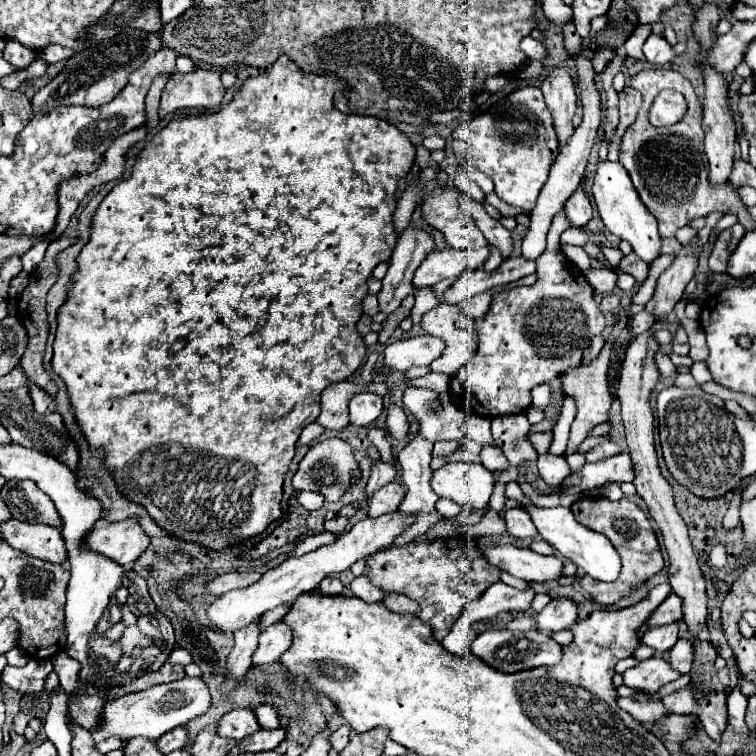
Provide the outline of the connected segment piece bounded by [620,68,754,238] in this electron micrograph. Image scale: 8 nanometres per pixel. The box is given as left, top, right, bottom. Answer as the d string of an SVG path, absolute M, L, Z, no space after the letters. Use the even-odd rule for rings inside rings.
M650 68L642 70L636 76L630 78L630 86L640 90L644 96L642 110L638 112L636 122L626 130L622 144L620 144L620 164L628 170L632 184L636 192L640 194L642 202L646 208L658 218L658 228L660 236L674 236L674 232L682 226L686 226L692 218L708 216L710 212L724 212L724 214L738 214L738 222L746 226L746 230L752 230L750 226L750 214L746 206L740 202L738 194L732 192L730 184L722 186L722 190L710 190L706 186L708 178L708 166L706 166L706 156L702 154L702 106L692 90L692 84L676 70L666 70L666 68ZM662 90L676 90L684 94L688 110L684 118L666 128L656 128L648 120L648 110L654 102L654 98Z

